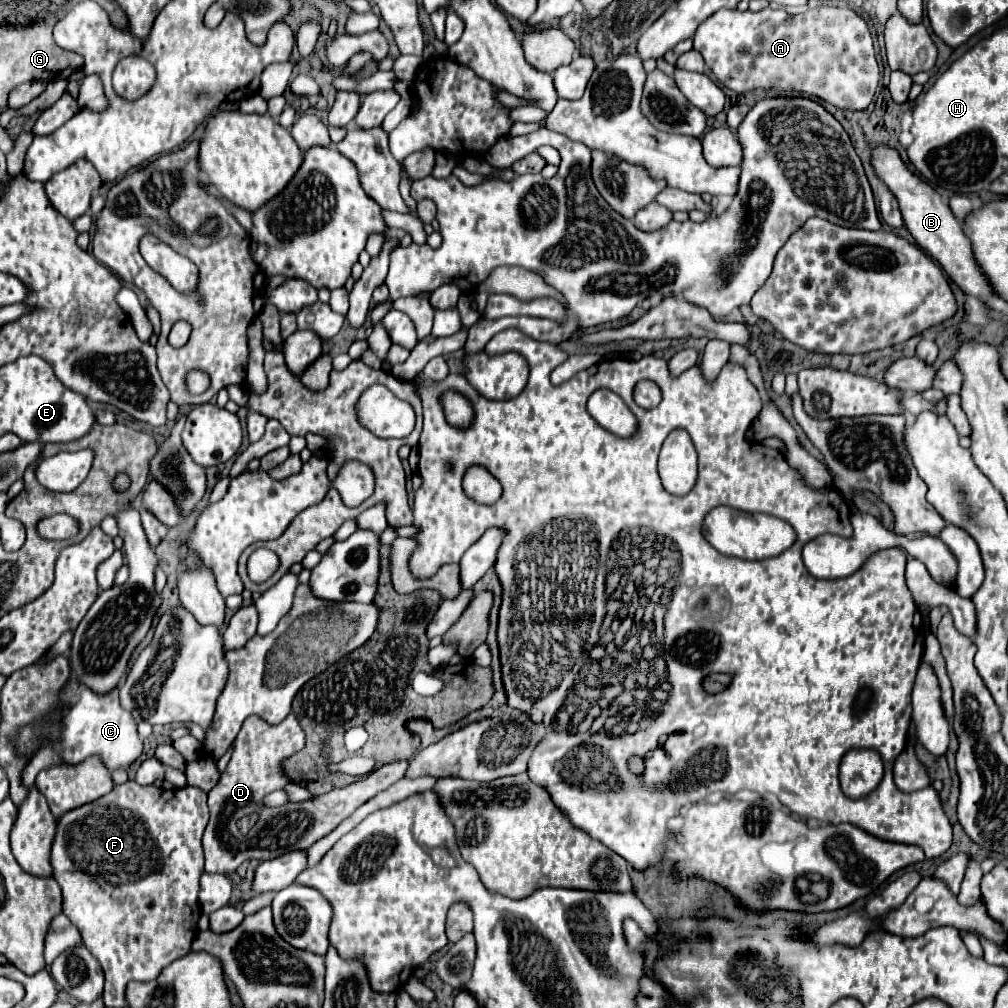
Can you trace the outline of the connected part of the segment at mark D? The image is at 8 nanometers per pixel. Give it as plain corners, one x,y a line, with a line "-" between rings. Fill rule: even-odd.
289,714
281,724
265,724
265,720
261,720
259,716
249,716
249,720
243,722
241,732
235,738
235,750
233,756
219,780
219,784
209,792
209,810
211,810
211,820
207,824
207,830
203,834
203,848
205,848
205,872
217,872
217,874
231,874
235,872
245,860
271,860
277,858
285,852
291,850
305,850
309,846
313,846
317,840
321,840
323,836
327,836
329,832
333,832
333,828
337,828
345,818
351,816
353,810
357,810
361,804
365,804
367,800
371,800
373,796
377,796
377,792
383,792
385,788
393,786
397,780
401,780
405,776
407,770
407,762
393,762
387,766
377,768
375,772
371,772
365,780
359,780
347,788
339,788
333,790
325,796
315,796
313,800
301,802
301,804
289,804
289,806
281,806
281,808
269,808
265,806
265,796
282,790
289,780
284,773
283,760
297,754
301,748
305,746
305,732
297,720
297,716
-
249,814
257,814
259,820
257,824
249,830
249,834
243,838
243,834
237,828
237,818
249,816

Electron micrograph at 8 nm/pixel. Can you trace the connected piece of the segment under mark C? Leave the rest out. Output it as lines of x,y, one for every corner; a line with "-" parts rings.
83,688
79,702
65,714
63,720
65,720
65,724
61,724
61,736
51,740
49,744
45,744
45,748
39,748
39,752
33,756
33,760
25,768
23,780
27,786
31,786
35,782
35,776
41,770
53,768
59,764
77,766
85,758
99,756
101,762
107,766
107,770
115,772
121,768
127,770
143,754
143,742
137,736
137,724
131,718
131,714
121,708
117,690
113,690
105,696
99,696
99,694
91,692
89,688

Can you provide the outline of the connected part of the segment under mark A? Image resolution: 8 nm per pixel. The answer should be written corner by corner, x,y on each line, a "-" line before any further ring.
765,8
759,12
717,10
697,28
693,50
701,52
715,78
737,94
745,94
753,88
765,88
779,94
821,98
845,110
863,110
869,106
879,86
879,66
875,60
871,32
865,20
849,8
809,8
797,16
787,14
783,8

